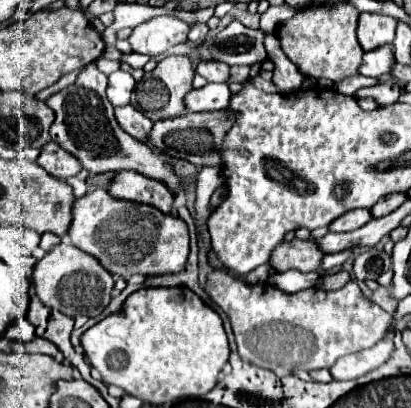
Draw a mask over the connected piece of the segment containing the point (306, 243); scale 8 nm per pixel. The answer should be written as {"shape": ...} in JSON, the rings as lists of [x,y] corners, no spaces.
{"shape":[[[293,240],[293,242],[283,242],[283,246],[275,248],[271,254],[271,268],[275,268],[277,272],[285,272],[285,270],[299,270],[299,272],[317,272],[321,268],[323,262],[323,252],[319,250],[319,246],[315,244],[315,240]]]}

